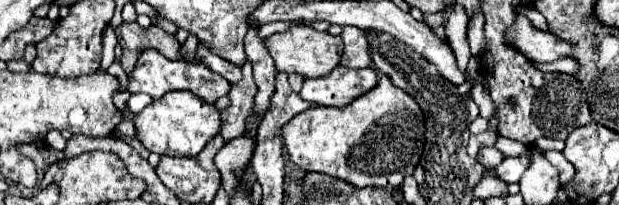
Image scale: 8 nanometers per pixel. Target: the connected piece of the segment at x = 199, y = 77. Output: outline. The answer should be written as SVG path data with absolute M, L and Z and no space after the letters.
M146 50L140 54L138 58L138 64L130 76L130 82L128 82L128 92L144 92L144 94L150 94L152 98L162 98L166 92L172 92L172 90L190 90L198 96L202 96L206 102L214 104L220 96L228 94L232 88L232 84L210 72L204 64L190 64L186 60L168 60L166 56L162 56L160 52L156 50Z

